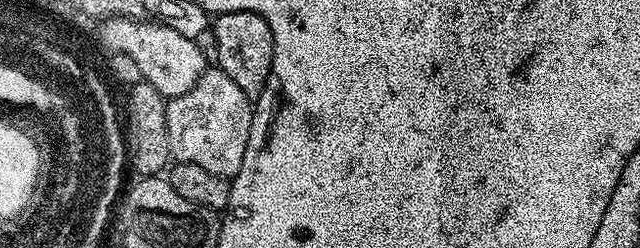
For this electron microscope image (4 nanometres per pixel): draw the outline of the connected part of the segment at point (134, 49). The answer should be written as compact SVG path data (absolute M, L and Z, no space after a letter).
M113 16L105 19L101 26L98 40L101 45L111 49L123 48L134 58L143 82L154 86L166 98L186 94L186 90L200 81L200 76L206 71L204 52L197 41L182 38L178 30L170 30L170 26L159 22L147 22L143 19L127 20L124 16Z

